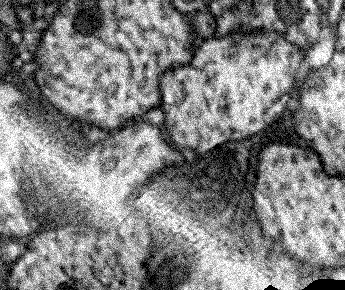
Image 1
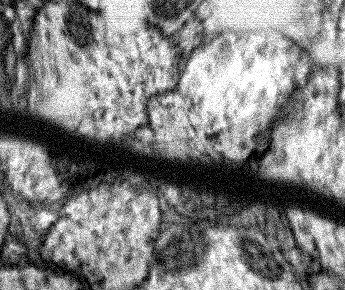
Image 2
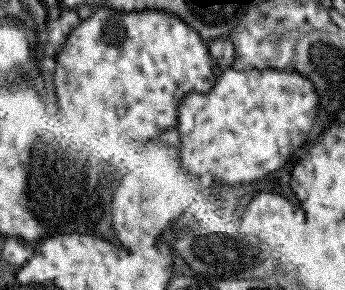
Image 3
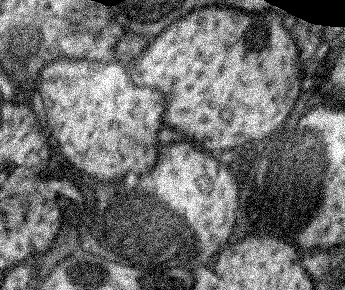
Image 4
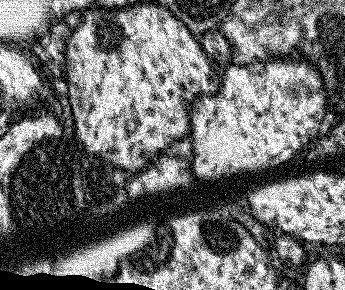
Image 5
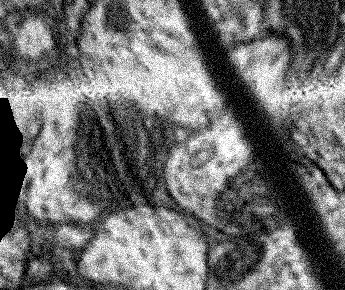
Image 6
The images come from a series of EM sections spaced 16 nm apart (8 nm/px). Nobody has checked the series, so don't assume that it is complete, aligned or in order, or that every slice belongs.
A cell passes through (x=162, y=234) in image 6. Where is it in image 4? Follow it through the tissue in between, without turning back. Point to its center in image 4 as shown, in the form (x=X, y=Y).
(x=255, y=283)

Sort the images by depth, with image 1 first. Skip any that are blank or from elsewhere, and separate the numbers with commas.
1, 2, 4, 5, 3, 6

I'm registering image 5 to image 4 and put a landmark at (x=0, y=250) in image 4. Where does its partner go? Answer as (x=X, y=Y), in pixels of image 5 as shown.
(x=308, y=223)

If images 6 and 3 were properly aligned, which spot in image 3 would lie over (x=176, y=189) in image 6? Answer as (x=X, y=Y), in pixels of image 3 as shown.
(x=121, y=223)

